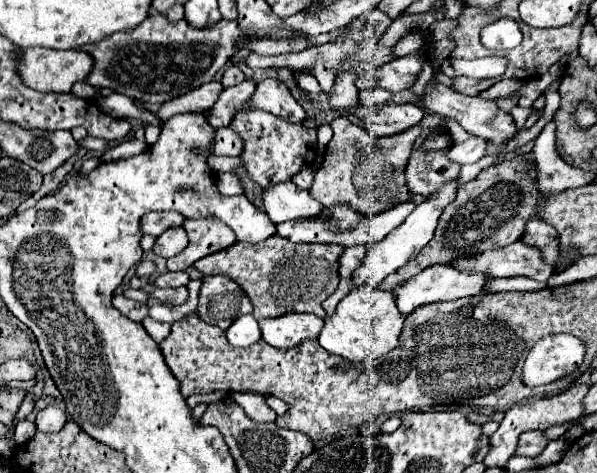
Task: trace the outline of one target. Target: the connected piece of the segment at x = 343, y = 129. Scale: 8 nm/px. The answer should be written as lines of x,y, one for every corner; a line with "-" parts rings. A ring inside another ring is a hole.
340,115
332,121
332,129
334,137
326,145
322,165
318,167
316,179
310,187
310,195
314,199
324,203
324,207
348,205
370,219
410,199
404,169
408,165
412,145
420,135
420,125
412,127
412,131
404,131
404,135
392,135
392,139
372,139
364,127
356,127

